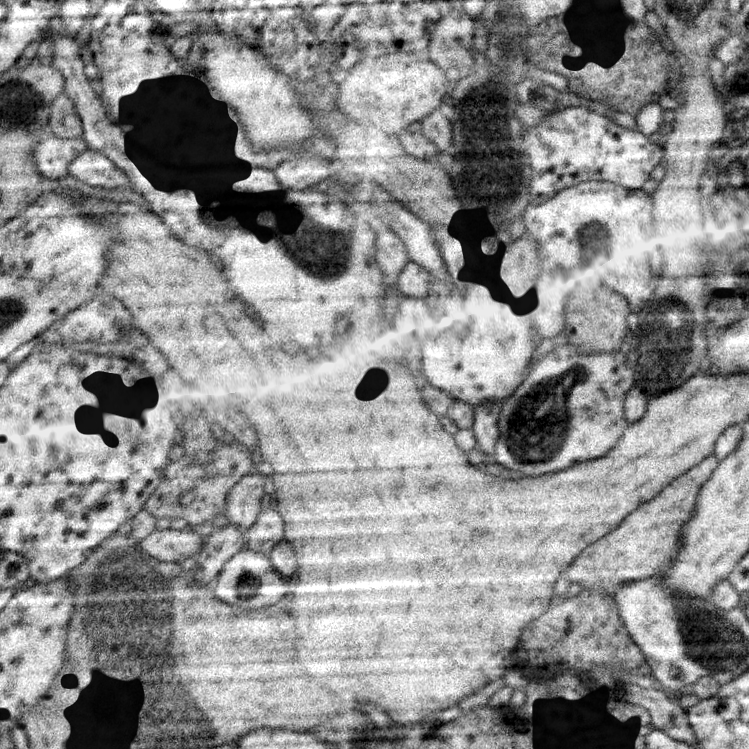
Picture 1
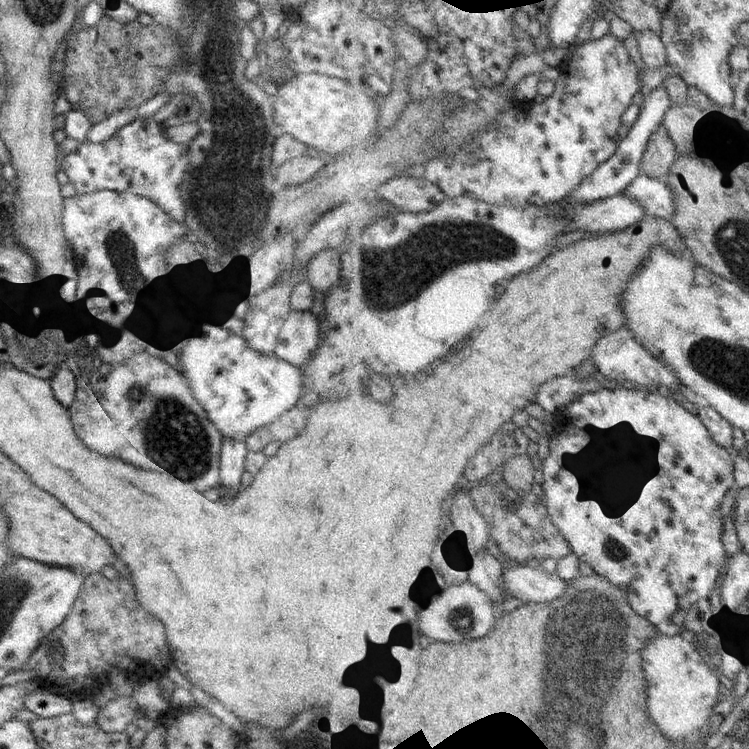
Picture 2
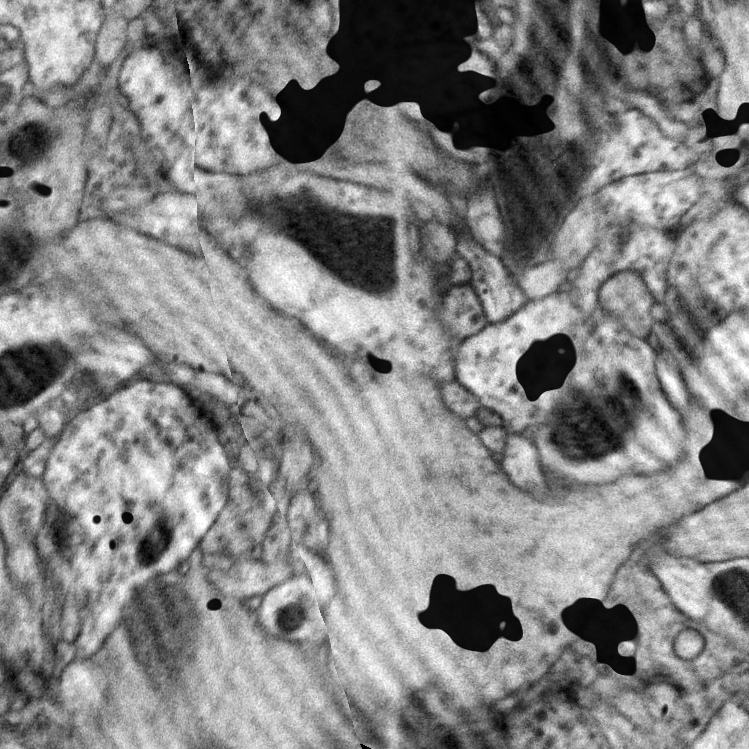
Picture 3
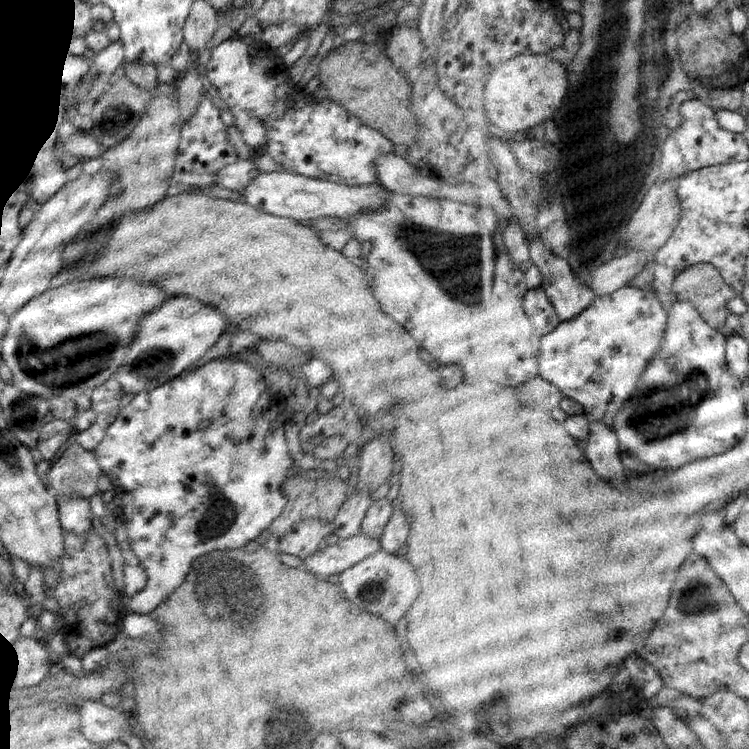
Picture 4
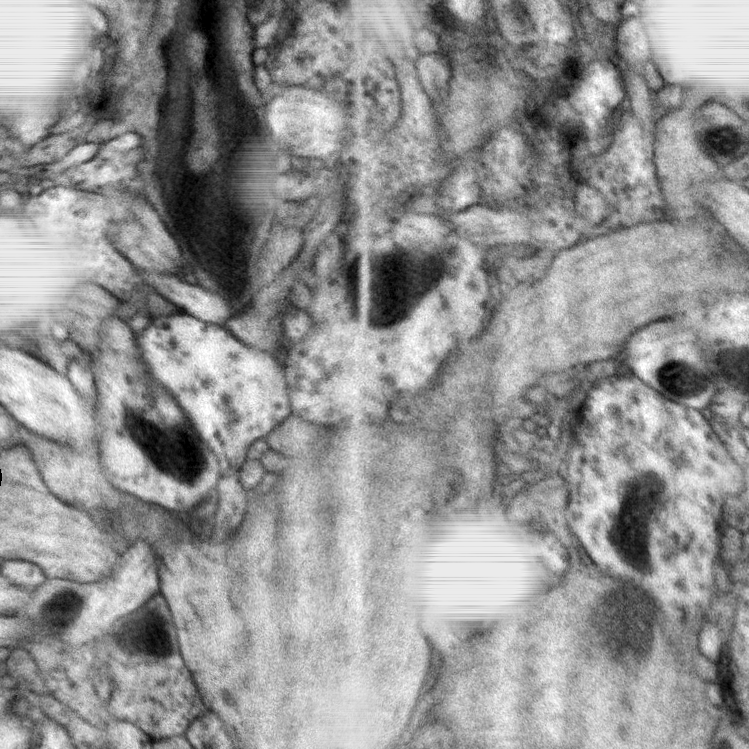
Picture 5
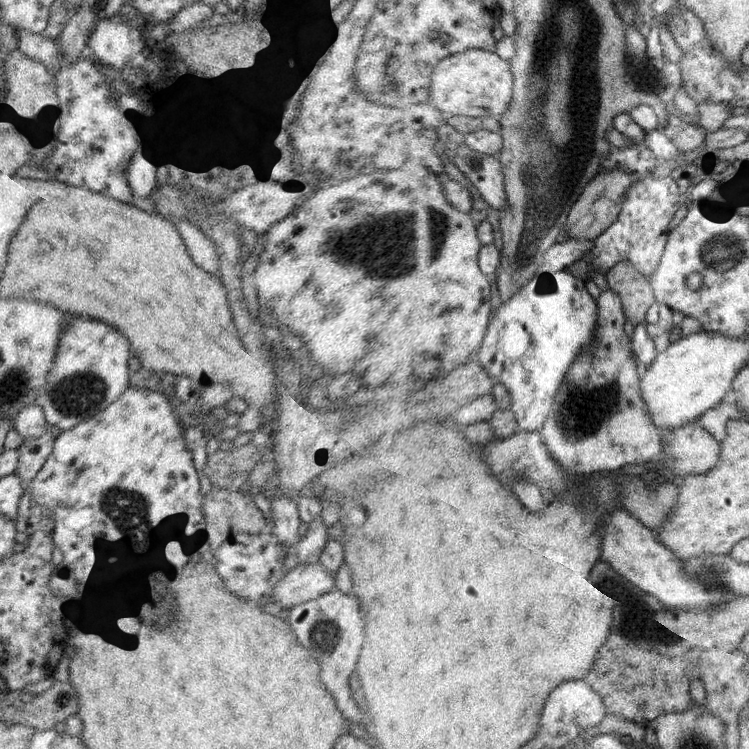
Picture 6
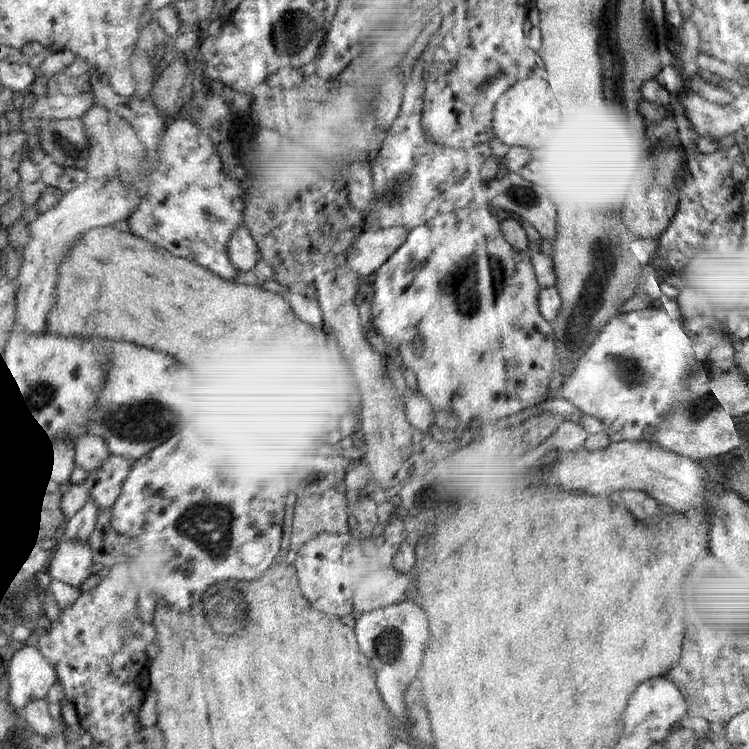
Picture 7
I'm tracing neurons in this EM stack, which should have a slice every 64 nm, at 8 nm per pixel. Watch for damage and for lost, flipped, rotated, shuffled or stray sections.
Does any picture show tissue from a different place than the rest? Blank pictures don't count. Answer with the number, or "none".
none

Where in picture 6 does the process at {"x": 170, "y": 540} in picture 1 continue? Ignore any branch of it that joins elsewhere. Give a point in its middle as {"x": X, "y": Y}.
{"x": 308, "y": 580}

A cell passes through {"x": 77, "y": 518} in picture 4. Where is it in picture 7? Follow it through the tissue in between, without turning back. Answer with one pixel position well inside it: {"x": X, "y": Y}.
{"x": 71, "y": 565}

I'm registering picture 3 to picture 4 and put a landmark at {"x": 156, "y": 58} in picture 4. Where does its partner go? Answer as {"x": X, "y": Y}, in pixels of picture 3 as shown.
{"x": 65, "y": 75}

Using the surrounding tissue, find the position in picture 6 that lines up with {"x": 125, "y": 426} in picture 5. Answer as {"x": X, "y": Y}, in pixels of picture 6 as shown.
{"x": 622, "y": 395}

